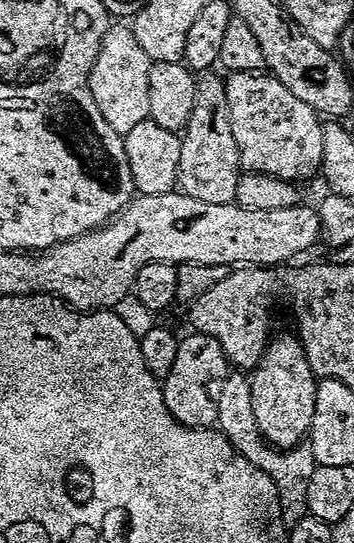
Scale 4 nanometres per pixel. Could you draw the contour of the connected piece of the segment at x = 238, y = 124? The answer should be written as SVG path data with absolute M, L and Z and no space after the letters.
M262 74L231 75L225 79L225 123L237 152L237 163L247 173L295 181L306 169L311 150L317 147L317 111L306 98L294 95L270 74Z

